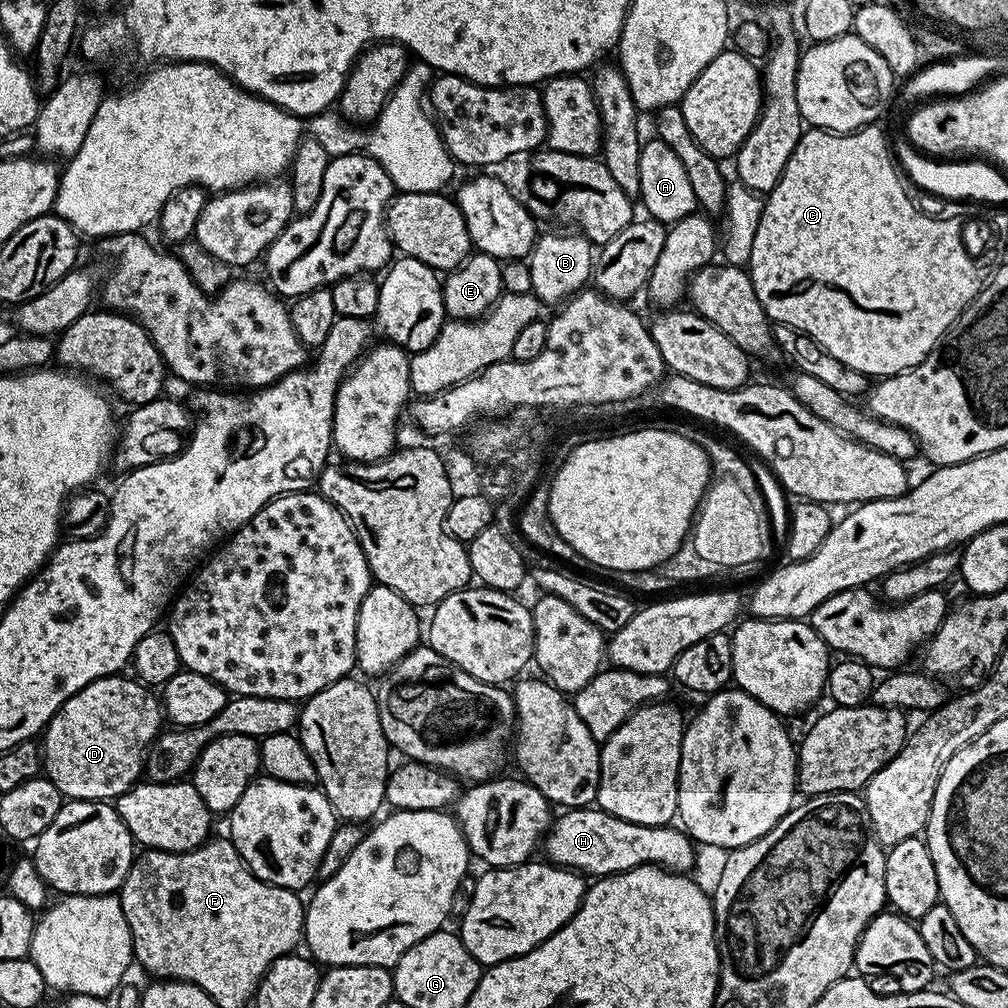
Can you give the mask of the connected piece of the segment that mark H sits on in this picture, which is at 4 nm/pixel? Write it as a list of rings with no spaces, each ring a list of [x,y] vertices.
[[[599,806],[570,808],[555,817],[542,840],[549,861],[571,868],[588,878],[616,876],[644,864],[655,864],[669,872],[688,874],[698,863],[697,845],[687,832],[676,826],[642,826],[603,812]]]

